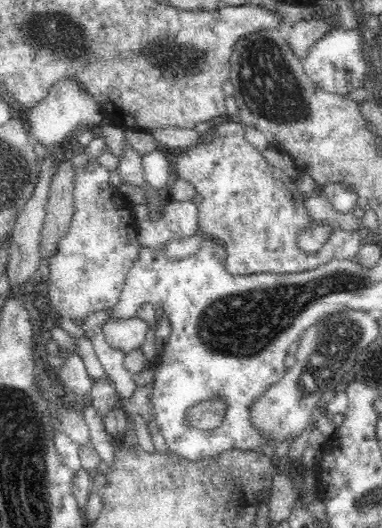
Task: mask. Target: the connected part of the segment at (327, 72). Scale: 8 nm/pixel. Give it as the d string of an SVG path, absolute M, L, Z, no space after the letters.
M341 30L325 34L310 46L303 58L303 68L307 76L316 85L331 94L346 96L359 87L363 87L366 62L363 58L361 39L358 30Z

